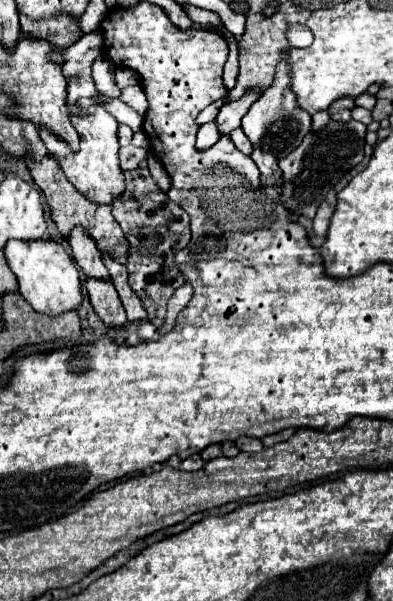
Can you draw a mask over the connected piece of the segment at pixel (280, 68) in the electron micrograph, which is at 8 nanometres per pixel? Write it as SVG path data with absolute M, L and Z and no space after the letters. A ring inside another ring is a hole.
M282 52L282 60L276 66L276 74L274 74L274 82L270 84L268 90L264 90L264 94L252 104L252 108L248 110L248 114L242 120L242 130L246 132L248 140L254 146L252 152L252 160L256 162L256 166L260 168L260 180L262 184L276 184L276 180L282 176L278 162L282 160L282 156L290 154L306 136L306 132L310 132L312 120L310 114L302 108L298 108L296 96L290 88L290 64L288 64L288 52Z

